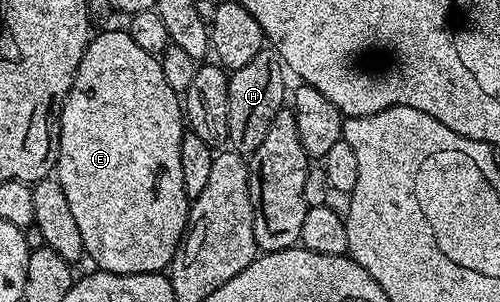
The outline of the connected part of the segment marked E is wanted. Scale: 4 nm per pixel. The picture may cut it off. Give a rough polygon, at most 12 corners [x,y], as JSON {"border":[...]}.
{"border":[[92,37],[55,179],[102,272],[165,272],[189,223],[183,100]]}

